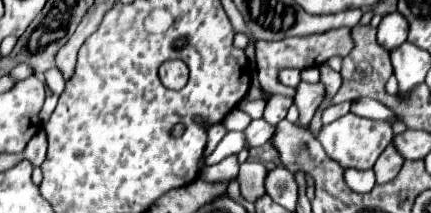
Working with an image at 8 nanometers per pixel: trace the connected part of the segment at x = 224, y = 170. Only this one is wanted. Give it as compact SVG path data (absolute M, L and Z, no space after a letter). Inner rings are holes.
M229 156L215 166L205 166L201 170L201 178L205 182L225 182L227 184L237 176L237 170L239 170L237 156Z

